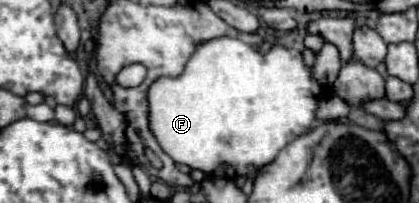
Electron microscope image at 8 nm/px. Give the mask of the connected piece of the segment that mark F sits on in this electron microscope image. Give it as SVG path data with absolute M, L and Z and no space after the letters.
M222 36L200 44L180 76L164 76L150 86L150 130L162 150L178 164L188 164L204 172L226 172L214 174L226 178L252 176L258 168L270 164L288 142L314 124L314 112L322 96L324 88L312 80L300 52L272 46L266 54L260 54L238 38Z

